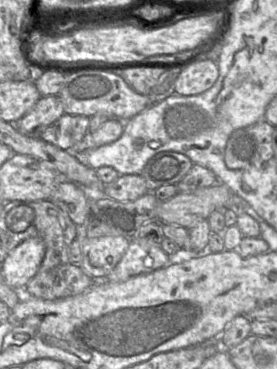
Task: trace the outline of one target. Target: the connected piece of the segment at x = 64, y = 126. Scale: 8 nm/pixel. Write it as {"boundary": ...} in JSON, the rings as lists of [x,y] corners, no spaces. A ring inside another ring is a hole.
{"boundary":[[[64,114],[40,133],[40,139],[63,150],[82,141],[88,131],[90,117]]]}

